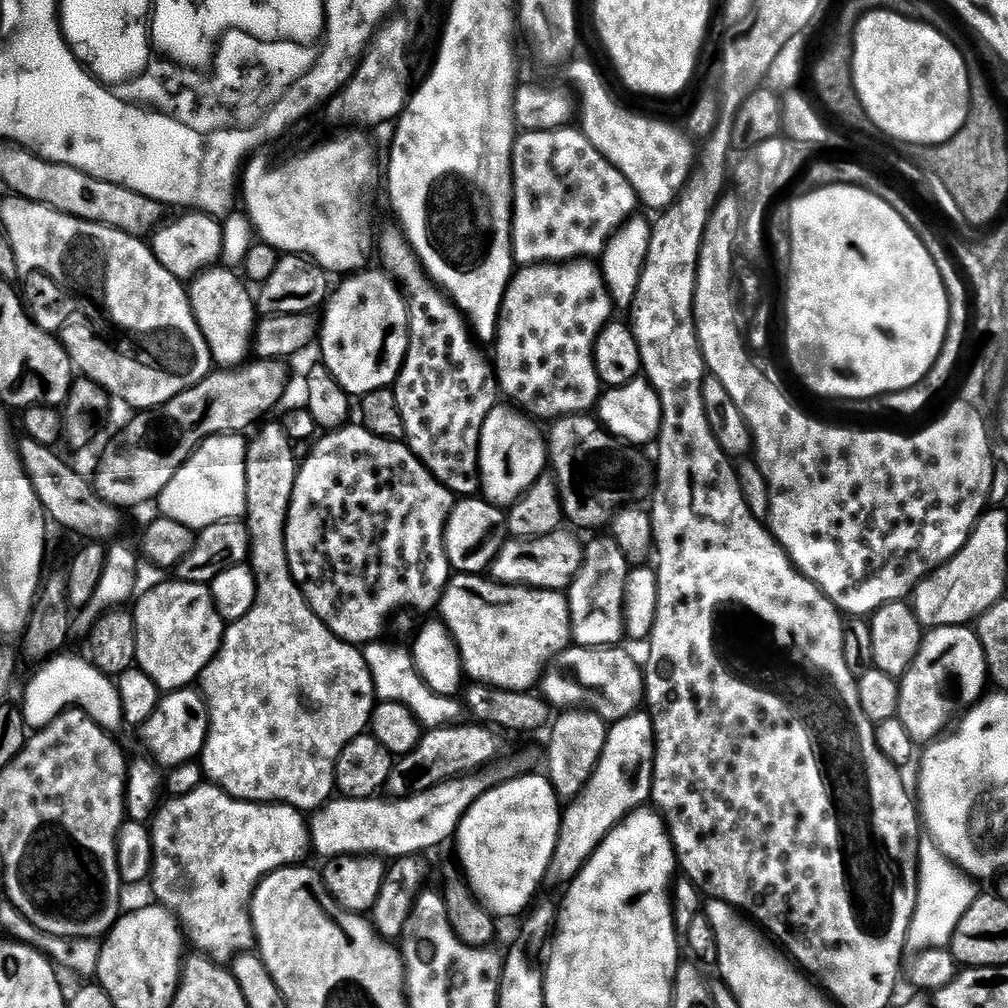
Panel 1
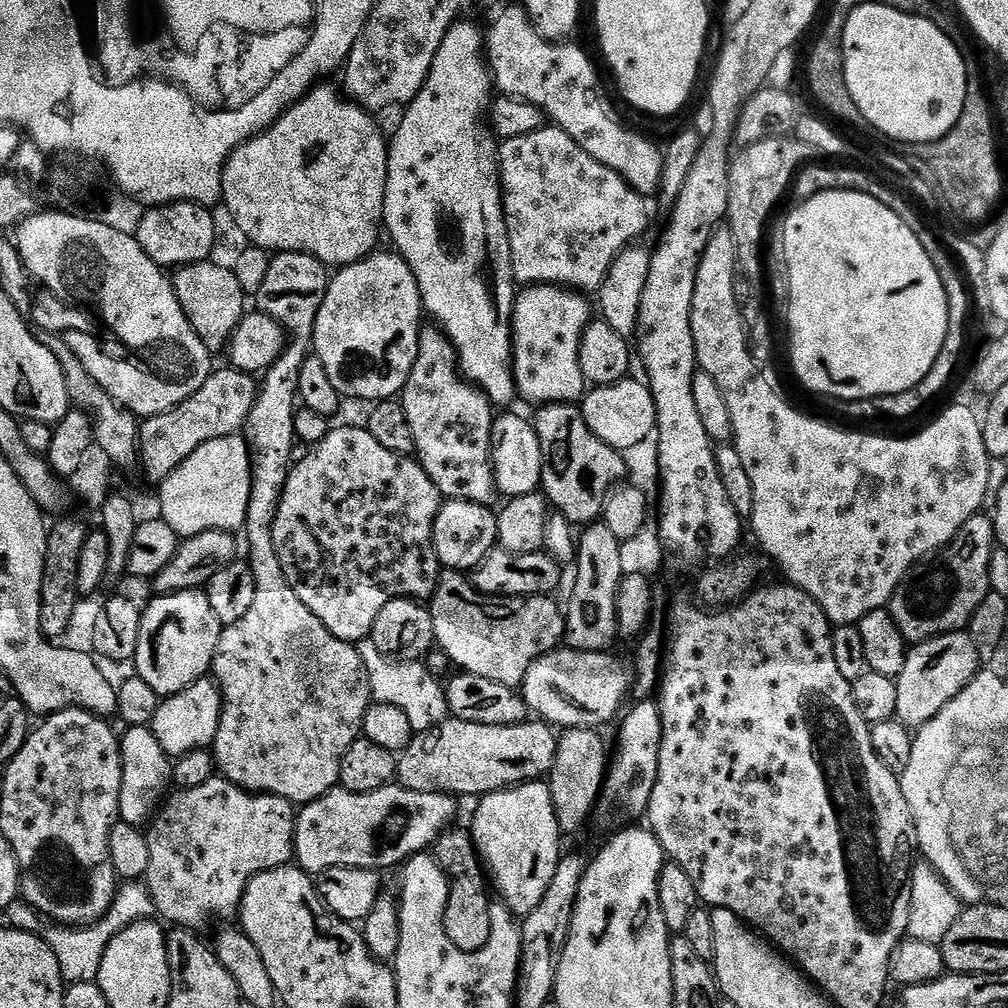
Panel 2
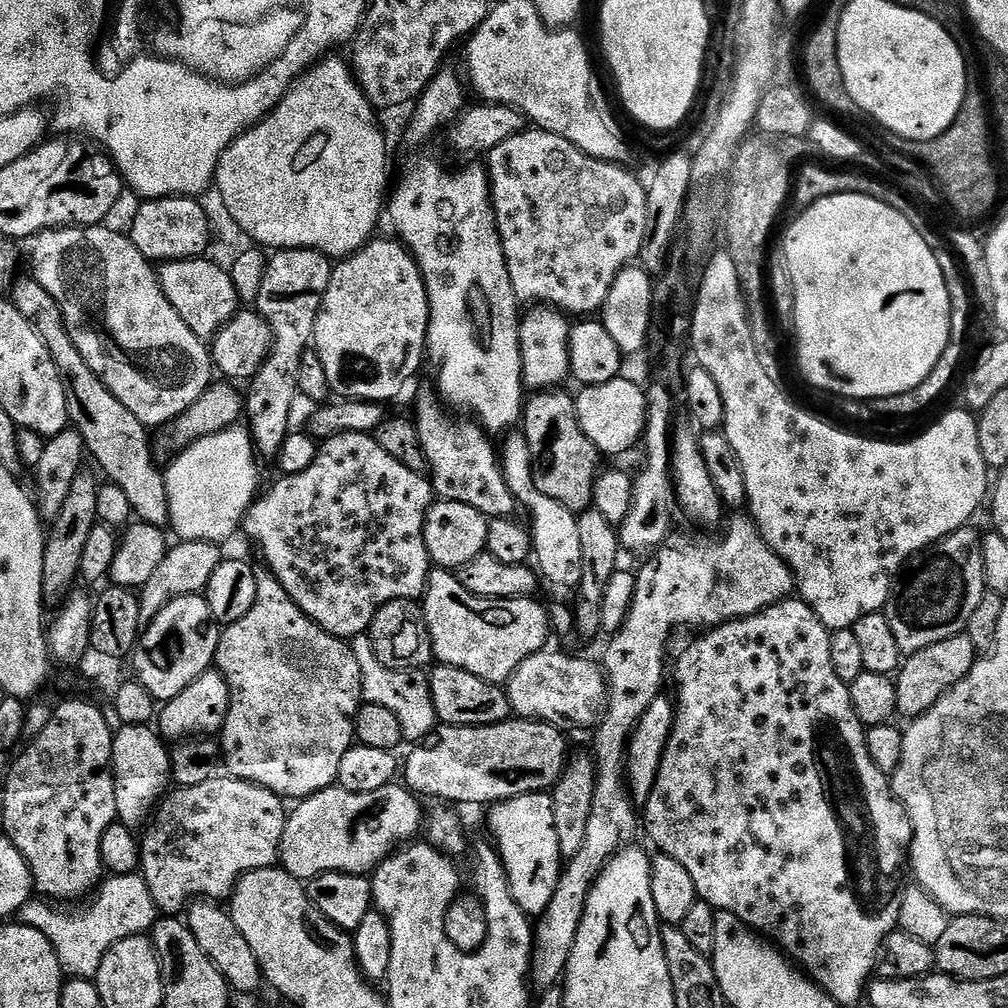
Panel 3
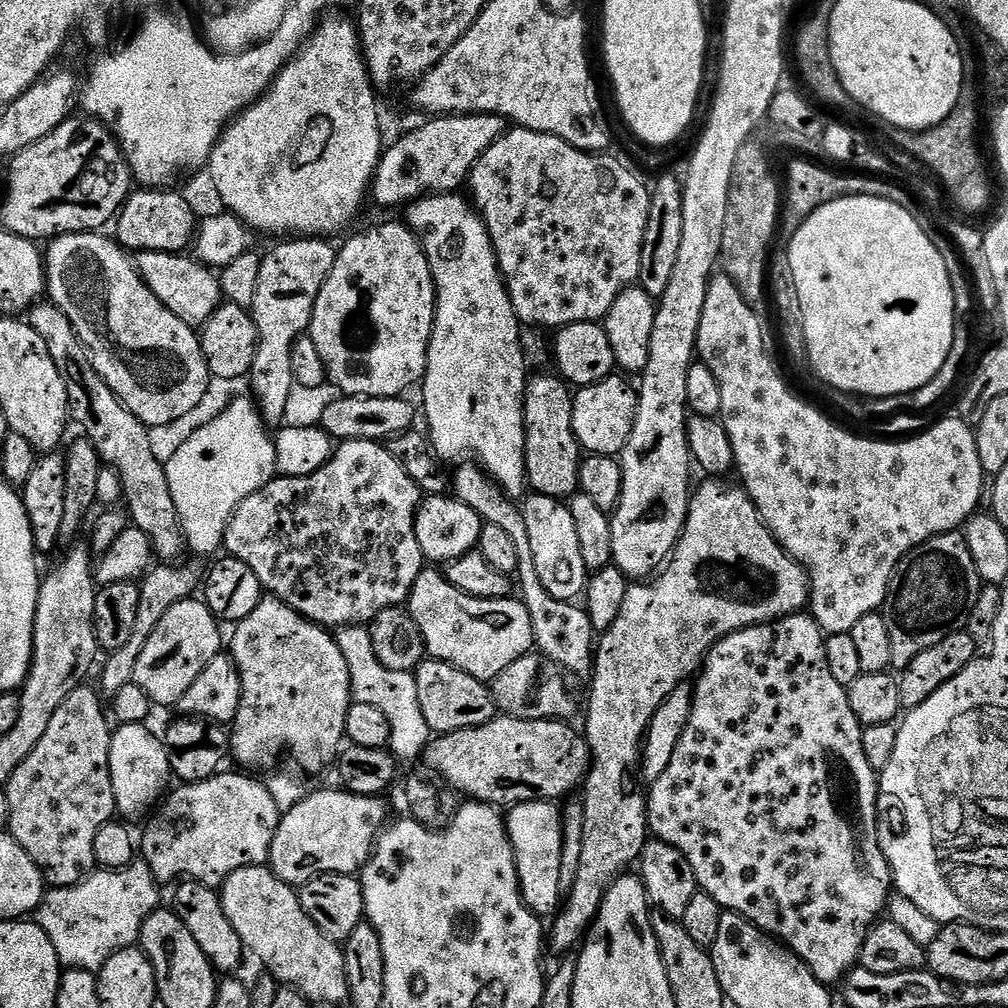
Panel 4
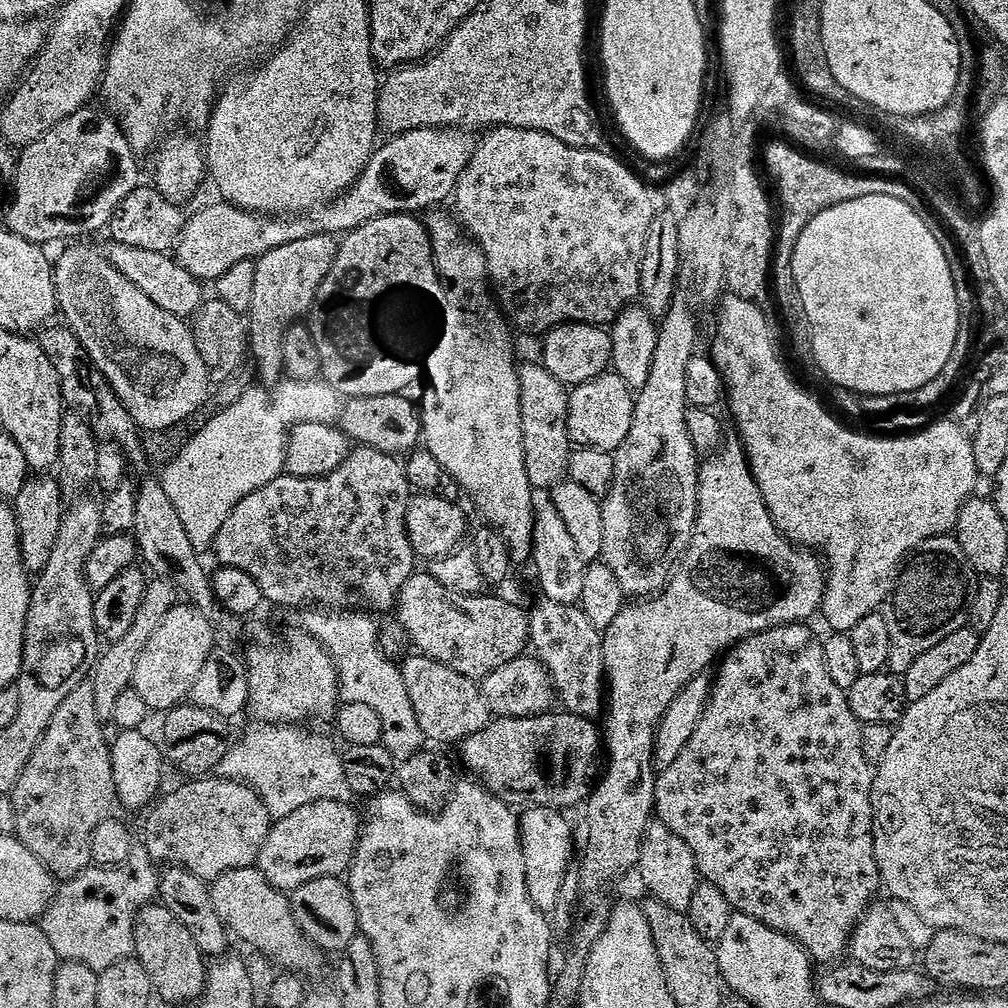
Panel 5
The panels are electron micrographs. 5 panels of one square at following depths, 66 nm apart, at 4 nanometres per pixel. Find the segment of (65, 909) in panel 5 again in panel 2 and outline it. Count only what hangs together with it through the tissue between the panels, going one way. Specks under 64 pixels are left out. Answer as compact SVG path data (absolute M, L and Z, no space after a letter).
M124 882L117 887L112 905L96 924L57 926L52 922L44 922L40 928L40 923L42 923L40 912L25 904L20 898L9 906L6 919L11 927L35 936L40 935L44 939L46 946L50 946L54 950L60 963L60 972L68 984L91 984L99 981L102 958L106 954L106 946L110 946L113 938L122 930L126 930L126 926L139 920L147 920L155 912L156 907L152 901L152 895L148 892L147 883Z

